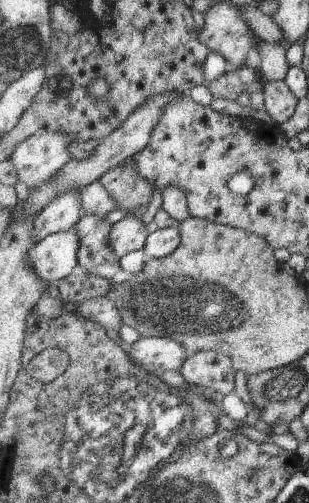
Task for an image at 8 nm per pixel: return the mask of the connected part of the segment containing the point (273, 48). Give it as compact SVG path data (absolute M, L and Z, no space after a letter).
M266 39L257 43L258 52L261 57L259 73L262 74L264 82L283 80L287 70L286 50L280 43L270 43Z

